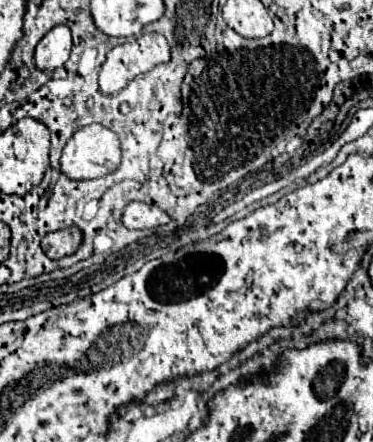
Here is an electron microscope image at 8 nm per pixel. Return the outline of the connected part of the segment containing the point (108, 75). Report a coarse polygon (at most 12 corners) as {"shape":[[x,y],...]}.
{"shape":[[144,33],[108,53],[98,89],[118,93],[134,77],[166,61],[160,33]]}

